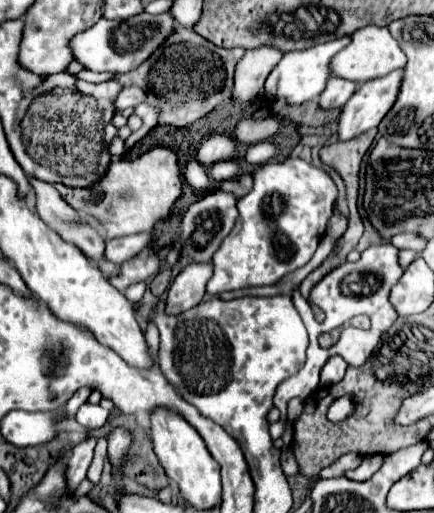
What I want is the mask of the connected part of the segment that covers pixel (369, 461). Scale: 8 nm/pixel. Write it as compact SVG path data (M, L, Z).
M375 454L375 456L365 456L363 458L363 464L355 470L349 470L345 476L351 478L351 480L357 480L357 482L363 482L363 480L369 480L383 464L383 456Z

